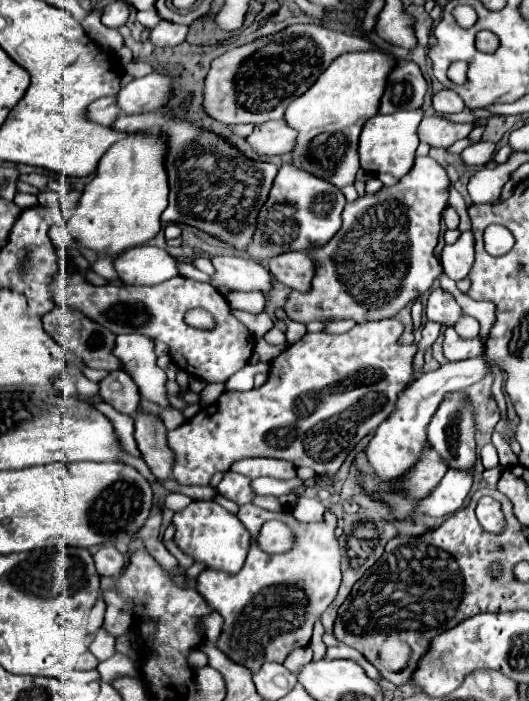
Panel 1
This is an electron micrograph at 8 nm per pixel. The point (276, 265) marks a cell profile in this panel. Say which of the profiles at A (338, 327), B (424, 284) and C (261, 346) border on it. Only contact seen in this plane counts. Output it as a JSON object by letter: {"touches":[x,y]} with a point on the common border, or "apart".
{"A":"apart","B":{"touches":[311,277]},"C":"apart"}

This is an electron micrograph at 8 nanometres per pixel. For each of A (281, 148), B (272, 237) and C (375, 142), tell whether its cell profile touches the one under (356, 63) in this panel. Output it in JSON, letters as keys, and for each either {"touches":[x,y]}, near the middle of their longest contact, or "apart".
{"A":{"touches":[293,128]},"B":{"touches":[315,175]},"C":{"touches":[359,137]}}

